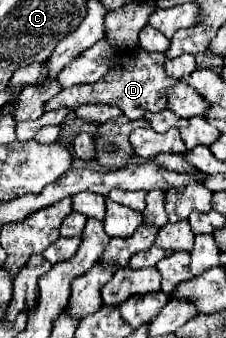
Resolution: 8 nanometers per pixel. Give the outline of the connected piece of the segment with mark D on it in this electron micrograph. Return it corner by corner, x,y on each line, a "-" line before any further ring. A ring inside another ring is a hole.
135,48
127,54
127,70
109,70
99,82
95,84
79,84
79,86
71,86
61,90
61,94
57,94
55,98
51,98
45,106
45,110
57,110
57,108
77,108
81,104
111,104
111,106
119,106
121,112
129,118
129,120
137,120
143,118
147,112
159,112
165,110
165,90
169,86
175,86
177,80
165,74
163,68
165,62
165,54
163,52
149,52
143,48

